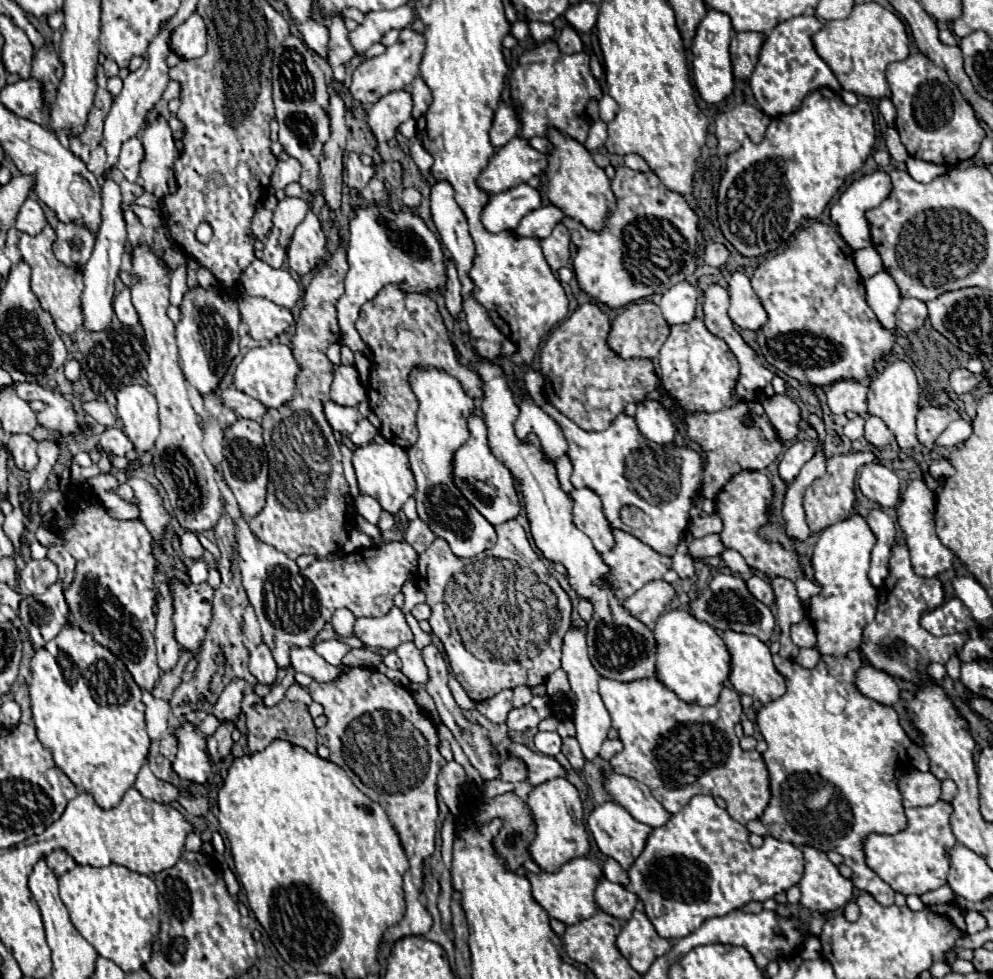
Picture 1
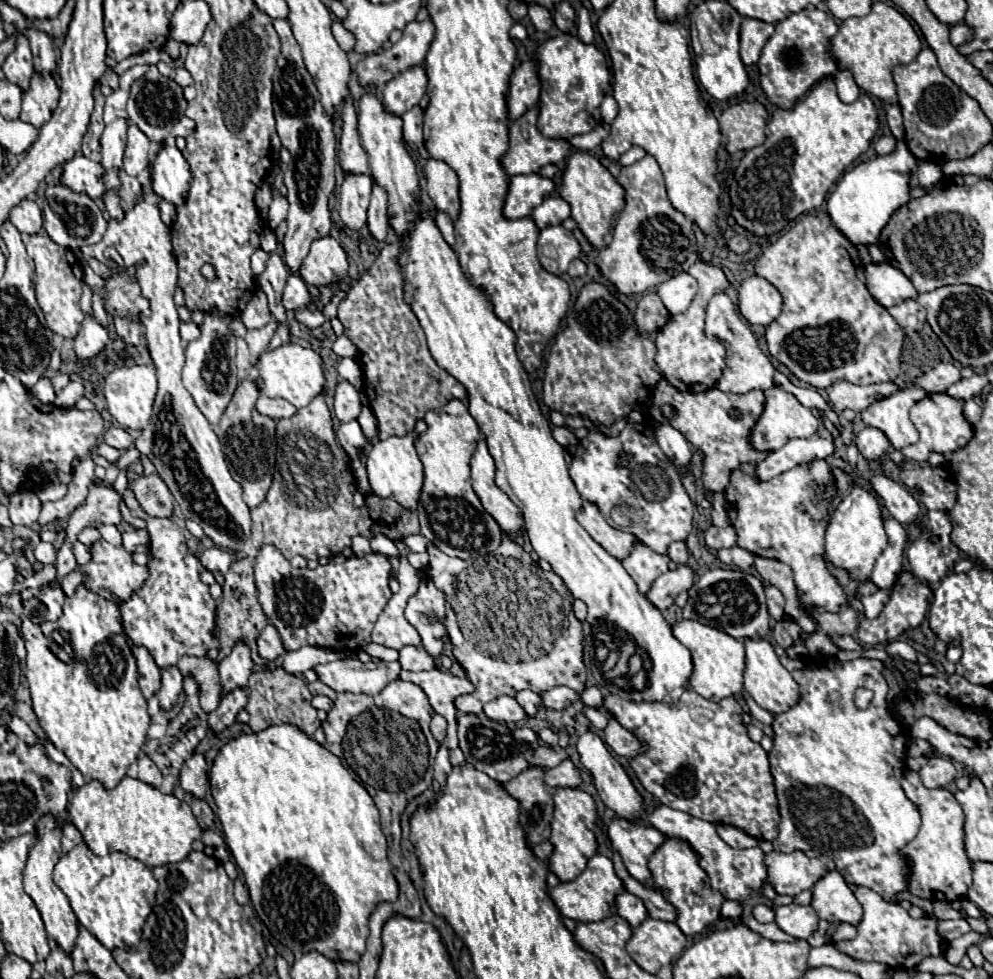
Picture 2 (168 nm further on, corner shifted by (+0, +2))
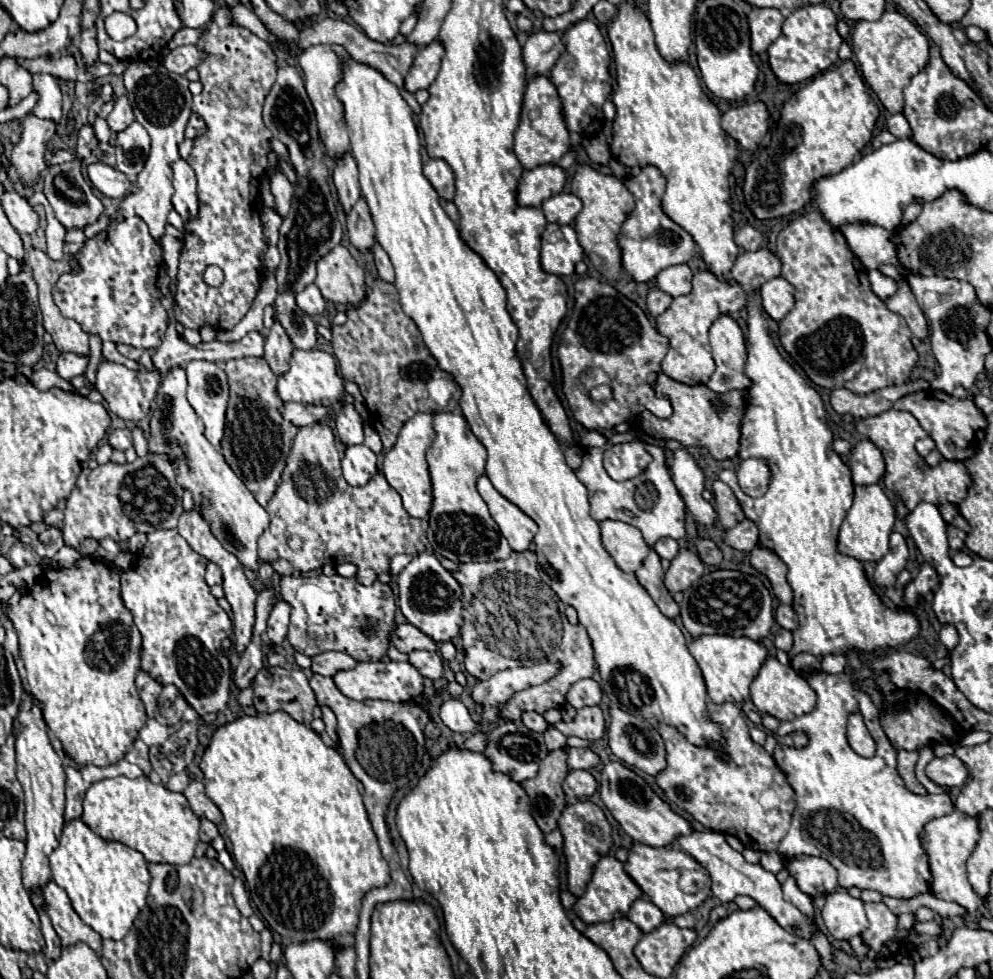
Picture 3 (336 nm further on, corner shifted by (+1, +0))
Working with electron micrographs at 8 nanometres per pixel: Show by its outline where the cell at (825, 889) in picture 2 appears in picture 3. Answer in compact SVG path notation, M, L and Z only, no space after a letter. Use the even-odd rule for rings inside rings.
M841 888L825 896L821 916L827 930L839 940L849 940L851 936L861 934L869 926L863 902L851 898L847 890Z

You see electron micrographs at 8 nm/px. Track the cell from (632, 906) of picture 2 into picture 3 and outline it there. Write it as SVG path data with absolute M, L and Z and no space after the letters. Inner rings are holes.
M645 896L637 898L631 904L631 908L627 912L627 918L635 926L639 926L639 930L643 930L643 932L651 932L651 930L655 930L657 926L661 926L665 922L665 914L651 900L647 900Z

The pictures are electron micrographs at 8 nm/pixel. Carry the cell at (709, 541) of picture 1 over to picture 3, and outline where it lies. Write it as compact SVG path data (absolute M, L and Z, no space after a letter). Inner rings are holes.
M743 520L735 528L725 530L723 542L735 550L751 552L757 546L757 528L751 520Z

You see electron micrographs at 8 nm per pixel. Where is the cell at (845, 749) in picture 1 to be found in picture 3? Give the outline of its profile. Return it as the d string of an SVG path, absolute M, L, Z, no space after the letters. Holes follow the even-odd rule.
M853 670L853 672L841 672L841 674L827 674L827 672L815 672L807 676L809 686L817 694L817 704L813 712L799 716L791 722L781 722L777 734L791 734L795 730L803 730L811 742L805 748L789 748L785 744L777 744L773 758L781 772L785 774L789 786L795 790L795 812L791 820L791 828L787 836L779 844L779 854L785 858L809 854L819 856L831 862L837 870L839 886L851 888L857 886L861 890L877 890L883 896L891 898L911 898L919 892L927 892L931 884L931 872L927 856L919 842L921 828L939 816L945 816L953 810L953 802L949 794L929 794L929 796L917 796L909 792L897 772L897 750L885 736L881 724L879 724L879 710L871 702L871 698L853 686L853 680L857 676L867 676L869 670ZM859 708L863 714L865 726L871 734L871 738L877 744L875 756L863 758L859 756L847 742L847 716L851 710Z

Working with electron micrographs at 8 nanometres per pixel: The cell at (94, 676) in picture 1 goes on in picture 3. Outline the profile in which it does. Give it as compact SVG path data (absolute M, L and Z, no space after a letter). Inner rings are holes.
M87 556L77 560L73 568L45 570L16 606L7 607L6 614L19 634L27 690L41 704L43 720L49 732L63 744L65 754L79 766L93 764L105 768L123 760L149 718L135 686L141 634L133 624L131 612L121 602L119 568Z

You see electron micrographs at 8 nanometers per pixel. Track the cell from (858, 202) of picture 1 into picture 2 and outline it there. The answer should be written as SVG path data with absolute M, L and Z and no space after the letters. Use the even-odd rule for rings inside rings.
M898 140L894 152L860 162L852 170L848 170L826 202L834 226L838 226L838 230L842 230L842 234L846 234L846 238L850 238L850 242L854 244L876 244L890 216L908 202L910 176L912 172L916 172L918 162L920 160L908 150L906 142Z

